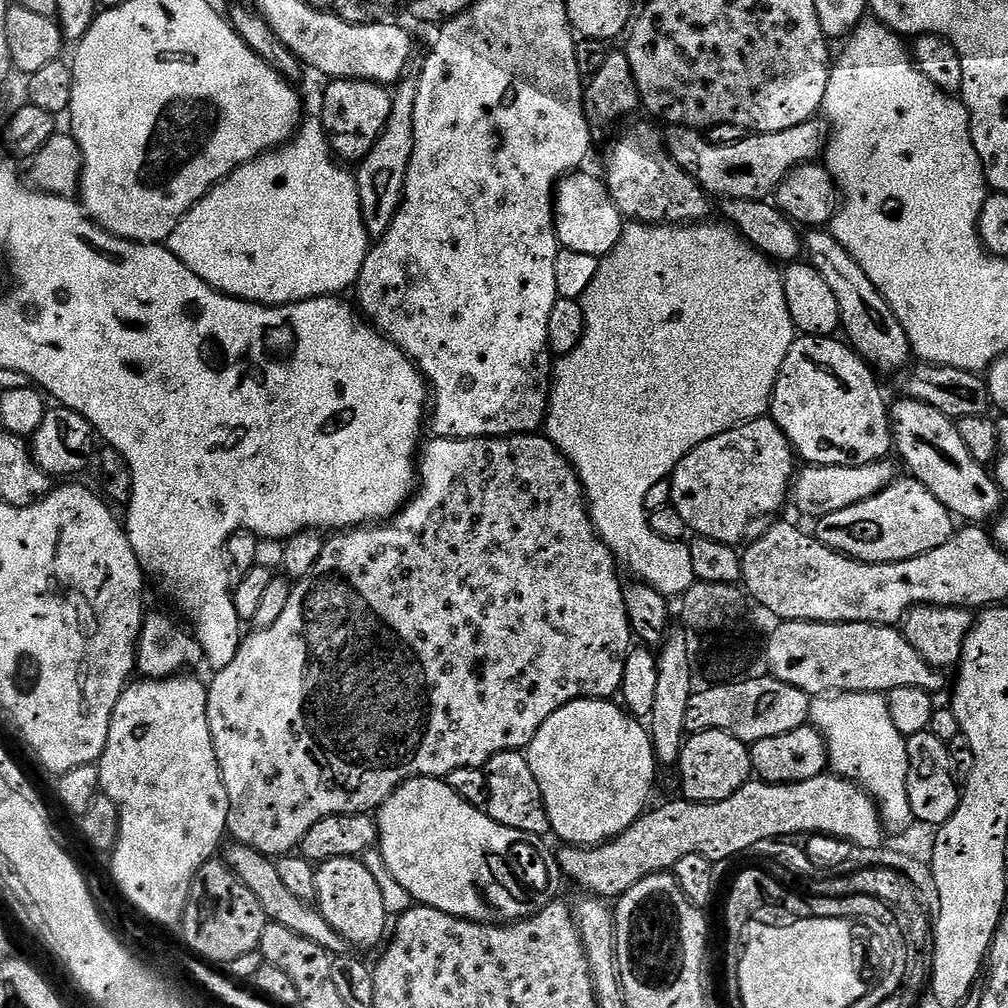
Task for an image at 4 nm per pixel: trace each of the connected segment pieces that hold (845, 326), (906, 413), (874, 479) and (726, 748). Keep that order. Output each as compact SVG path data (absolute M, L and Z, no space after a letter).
M828 230L809 231L804 236L803 255L807 263L811 264L814 270L818 270L822 278L826 278L834 298L838 298L840 327L850 347L863 360L875 365L881 373L903 373L914 356L912 344L906 338L906 330L902 330L902 322L894 318L894 310L890 310L886 298L882 298L874 282L866 278L866 270L862 270L862 266L858 266L858 262L854 262L854 258L846 254L842 242L838 242L838 238L834 238Z
M900 398L897 404L893 403L890 408L892 418L892 438L895 451L900 451L900 456L904 459L904 464L909 468L911 479L918 481L946 510L951 512L953 517L964 519L964 522L971 522L973 525L980 526L985 522L991 521L999 513L1005 503L1005 493L1001 492L1000 485L990 475L989 469L985 465L974 462L974 457L970 455L970 450L966 450L966 445L962 443L961 436L956 429L956 421L934 410L934 406L926 406L917 400Z
M885 458L878 462L870 462L866 466L813 464L801 467L790 489L790 504L793 504L804 516L819 518L826 514L835 514L838 510L846 510L846 506L866 502L866 498L874 498L898 479L898 472L890 461L891 459Z
M706 730L693 732L685 739L680 752L680 788L683 799L696 804L713 804L730 798L743 784L749 783L752 771L752 754L749 745L728 732Z

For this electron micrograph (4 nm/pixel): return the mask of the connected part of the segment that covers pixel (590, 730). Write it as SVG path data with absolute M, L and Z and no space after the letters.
M611 699L575 700L566 706L562 706L562 710L550 714L550 718L546 718L546 722L542 722L538 734L534 734L534 738L526 749L530 770L534 770L534 778L538 781L538 790L542 790L542 802L546 806L546 814L550 814L551 835L564 840L560 842L563 842L565 845L591 846L594 844L604 844L607 840L612 840L618 834L625 832L639 816L644 815L649 807L648 799L652 796L652 783L656 780L656 768L658 769L656 752L652 748L652 738L648 734L647 727L637 717L625 711L619 703L616 703L617 705L612 703L616 702L613 702Z

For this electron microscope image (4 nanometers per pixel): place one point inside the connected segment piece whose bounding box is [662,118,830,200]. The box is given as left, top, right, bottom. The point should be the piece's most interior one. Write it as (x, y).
(751, 169)

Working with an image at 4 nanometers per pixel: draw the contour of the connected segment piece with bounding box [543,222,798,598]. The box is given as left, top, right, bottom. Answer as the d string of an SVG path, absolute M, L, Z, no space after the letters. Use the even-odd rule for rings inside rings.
M632 222L632 223L629 223L629 224L628 224L628 225L627 225L627 227L625 227L625 230L624 230L624 233L623 233L623 234L622 234L622 235L621 235L621 236L620 236L620 237L619 237L619 238L618 238L618 246L614 246L614 250L613 250L613 251L612 251L612 252L611 252L611 253L610 253L610 255L608 255L608 256L606 256L606 257L603 257L603 259L601 259L601 260L600 260L600 265L599 265L599 266L598 266L598 274L594 274L594 282L590 282L590 286L586 286L586 294L585 294L585 295L584 295L584 296L583 296L583 298L582 298L582 303L583 303L583 306L584 306L584 317L585 317L585 318L586 318L586 330L585 330L585 331L584 331L584 333L583 333L583 334L582 334L582 342L578 342L578 346L577 346L577 347L576 347L576 348L575 348L575 349L574 349L574 350L570 350L570 354L566 354L566 355L565 355L565 356L561 356L561 357L559 357L559 359L557 359L557 360L556 360L556 361L555 361L555 364L554 364L554 367L553 367L553 369L552 369L552 392L551 392L551 393L550 393L550 394L549 394L549 396L548 396L548 415L547 415L547 416L545 416L545 418L544 418L544 426L543 426L543 431L544 431L544 432L545 432L545 433L546 433L546 435L547 435L547 437L548 437L548 440L549 440L549 441L550 441L550 442L554 442L554 446L555 446L555 447L556 447L556 449L558 449L558 451L559 451L559 452L561 452L561 453L562 453L562 454L563 454L563 456L564 456L564 457L565 457L565 458L567 458L567 460L569 460L569 462L570 462L570 463L572 463L572 468L573 468L573 470L574 470L574 471L575 471L575 472L576 472L576 473L577 473L577 474L578 474L578 478L579 478L579 479L580 479L580 484L581 484L581 486L583 486L583 487L584 487L584 499L585 499L585 500L587 500L587 502L588 502L588 517L590 517L590 518L591 518L591 519L592 519L592 525L593 525L593 526L595 526L595 527L596 527L596 532L597 532L597 533L598 533L598 534L599 534L599 536L600 536L600 541L601 541L601 542L603 542L603 543L604 543L604 544L605 544L605 545L606 545L606 546L607 546L607 547L608 547L608 549L610 549L610 551L611 551L611 552L613 552L613 553L614 553L614 555L615 555L615 557L616 557L616 559L617 559L617 561L619 561L619 563L620 563L620 564L621 564L621 565L623 565L623 567L624 567L624 564L625 564L625 566L626 566L626 567L628 567L628 568L629 568L629 570L630 570L630 571L632 571L632 572L633 572L633 574L634 574L634 575L636 575L636 576L633 576L633 577L635 577L635 579L636 579L636 580L637 580L637 581L640 581L640 582L643 582L643 583L645 583L645 584L651 584L651 585L652 585L652 587L653 587L653 588L656 588L656 589L658 589L658 591L660 591L660 592L663 592L663 593L664 593L664 595L665 595L665 596L667 596L667 597L669 597L669 598L676 598L676 597L679 597L679 596L680 596L680 595L681 595L681 594L683 594L683 593L684 593L684 592L685 592L685 591L686 591L686 589L688 589L688 588L689 588L689 586L690 586L690 585L692 585L692 584L695 584L695 583L697 583L697 578L696 578L696 575L695 575L695 574L694 574L694 562L690 562L690 547L689 547L689 545L688 545L688 544L687 544L687 543L684 543L684 542L681 542L681 541L679 541L679 540L667 540L667 539L666 539L666 538L658 538L658 534L654 534L654 530L650 530L650 526L649 526L649 525L648 525L648 514L649 514L649 513L648 513L648 511L647 511L647 510L646 510L646 509L645 509L645 508L644 508L644 507L645 507L645 506L646 506L646 493L648 493L648 492L649 492L649 490L650 490L650 486L654 486L654 485L655 485L655 484L656 484L656 483L657 483L657 482L662 482L662 481L663 481L663 480L667 480L667 479L669 479L669 477L671 477L671 474L672 474L672 471L673 471L673 470L675 470L675 468L676 468L676 467L677 467L677 466L678 466L678 462L682 462L682 458L686 458L686 454L690 454L690 450L694 450L694 449L695 449L695 448L697 448L697 447L698 447L698 446L702 446L702 442L710 442L710 438L718 438L718 434L722 434L722 433L723 433L723 432L725 432L725 431L726 431L726 430L734 430L734 429L735 429L735 428L737 428L737 427L738 427L738 426L739 426L739 425L740 425L740 424L745 424L745 423L746 423L746 422L750 422L750 421L751 421L751 420L758 420L758 419L761 419L761 418L764 418L764 417L767 417L767 416L768 416L768 415L769 415L769 412L770 412L770 409L771 409L771 406L772 406L772 391L773 391L773 390L774 390L774 386L775 386L775 385L776 385L776 383L777 383L777 382L778 382L778 374L779 374L779 373L780 373L780 371L781 371L781 370L782 370L782 362L786 362L786 354L790 354L790 346L791 346L791 345L792 345L792 344L793 344L793 343L794 343L794 341L795 341L795 340L796 340L796 338L797 338L797 335L798 335L798 333L797 333L797 330L796 330L796 327L795 327L795 326L794 326L794 322L793 322L793 321L792 321L792 319L791 319L791 318L790 318L790 306L786 306L786 290L785 290L785 289L784 289L784 278L783 278L783 275L781 275L781 273L780 273L780 272L779 272L779 271L778 271L778 268L777 268L777 265L776 265L776 264L775 264L775 263L773 263L773 261L771 261L771 260L769 260L769 259L768 259L768 257L766 257L766 256L764 256L764 255L762 255L762 254L761 254L761 253L760 253L760 252L758 252L758 251L756 251L756 249L755 249L755 248L753 248L753 247L752 247L752 245L751 245L751 244L749 244L749 243L748 243L748 241L747 241L747 240L745 240L745 239L744 239L744 237L743 237L743 236L741 236L741 235L740 235L740 233L739 233L739 232L737 232L737 231L735 231L735 230L733 230L733 229L732 229L732 228L731 228L731 227L728 227L728 226L725 226L725 225L724 225L724 224L723 224L723 223L720 223L720 224L721 224L721 225L720 225L720 224L712 224L712 223L713 223L713 222L697 222L697 223L695 223L695 224L653 224L653 225L650 225L650 224L641 224L641 223L639 223L639 222Z

